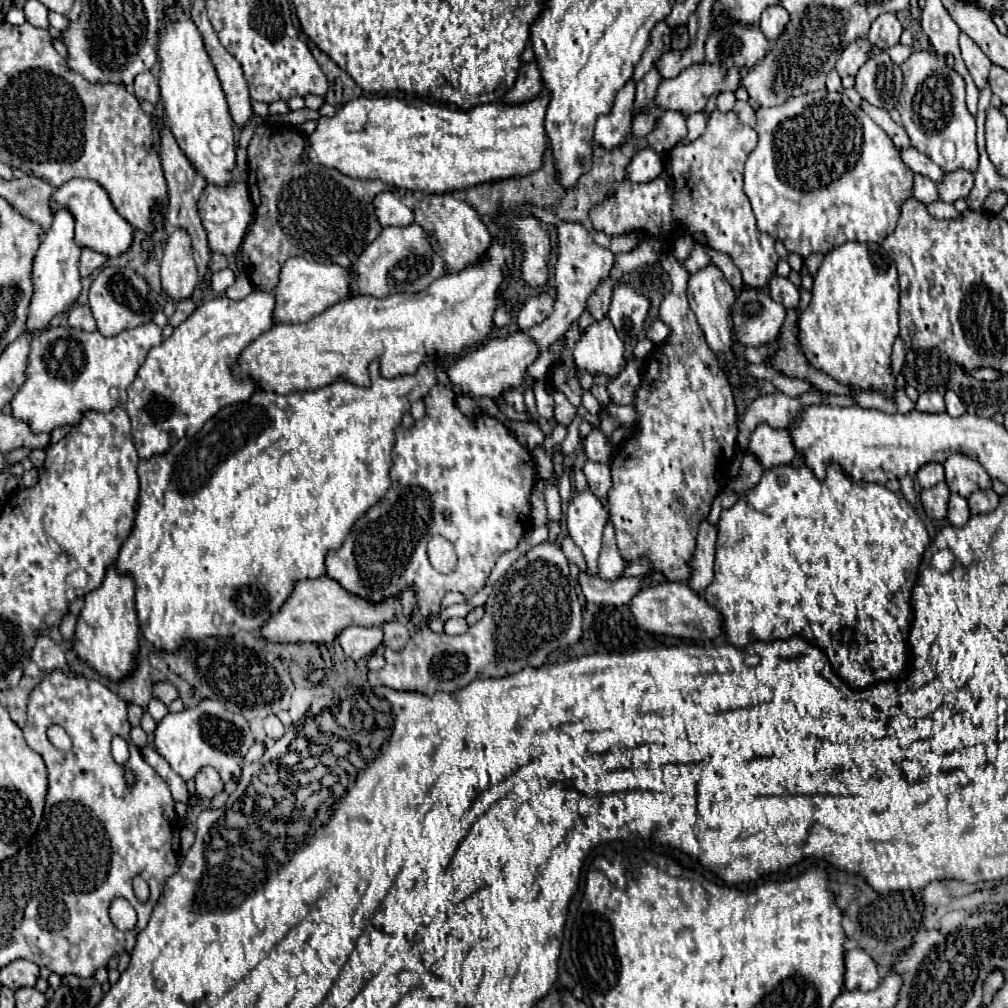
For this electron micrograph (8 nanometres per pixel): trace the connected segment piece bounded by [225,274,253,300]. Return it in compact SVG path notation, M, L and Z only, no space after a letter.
M241 274L241 276L235 280L235 284L225 292L225 296L229 296L231 300L241 300L241 298L245 298L249 292L253 292L253 286L249 284L249 278L247 278L245 274Z

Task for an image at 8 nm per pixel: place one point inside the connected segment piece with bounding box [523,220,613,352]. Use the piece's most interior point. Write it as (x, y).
(580, 262)

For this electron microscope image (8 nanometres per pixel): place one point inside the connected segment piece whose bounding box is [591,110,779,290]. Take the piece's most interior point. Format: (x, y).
(702, 187)

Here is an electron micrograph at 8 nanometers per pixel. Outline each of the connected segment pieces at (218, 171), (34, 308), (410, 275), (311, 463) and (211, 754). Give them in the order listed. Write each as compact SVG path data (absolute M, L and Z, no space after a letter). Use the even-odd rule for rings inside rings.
M177 4L165 6L159 18L157 32L157 58L159 58L159 88L165 108L165 124L171 128L179 148L201 168L201 174L209 184L225 186L233 178L235 168L235 140L233 120L227 108L227 100L221 82L215 74L211 58L203 46L201 32L197 30L191 14ZM221 138L227 146L223 154L213 154L211 140Z
M59 208L53 216L53 224L47 230L35 260L33 260L33 284L35 294L29 306L29 328L45 328L45 324L57 314L67 312L67 308L73 306L81 292L81 276L79 276L79 258L81 258L81 246L75 240L75 218L67 208Z
M411 224L405 228L383 228L379 238L365 248L365 252L353 264L353 270L357 272L353 294L371 294L383 298L395 292L425 290L433 280L445 274L445 262L429 244L423 228L419 224Z
M377 362L369 366L371 374L371 388L359 388L349 384L347 380L337 380L331 386L325 386L315 392L291 392L279 398L275 392L259 390L255 392L245 404L235 404L223 408L213 416L193 438L181 438L171 446L165 454L155 454L147 460L139 462L139 502L137 502L137 518L131 536L125 540L125 548L121 548L117 558L119 574L127 574L135 580L135 606L137 606L137 620L141 632L149 644L157 650L165 652L179 652L187 642L199 642L205 638L225 638L233 636L239 630L259 630L265 620L275 614L281 604L291 594L293 586L305 578L319 578L325 574L325 552L339 548L349 532L349 528L363 516L373 504L377 504L387 488L389 488L389 468L391 468L391 448L395 440L395 428L401 424L401 416L409 410L409 398L419 400L423 398L437 382L435 382L435 366L423 364L415 376L399 376L393 380L385 380L379 376ZM241 592L249 592L255 602L259 600L259 610L251 610L243 604Z
M201 700L195 708L167 714L155 730L157 752L183 780L195 778L195 774L205 766L213 766L219 772L223 784L239 782L241 762L253 742L255 738L249 730L249 720L239 712L227 710L219 700Z

